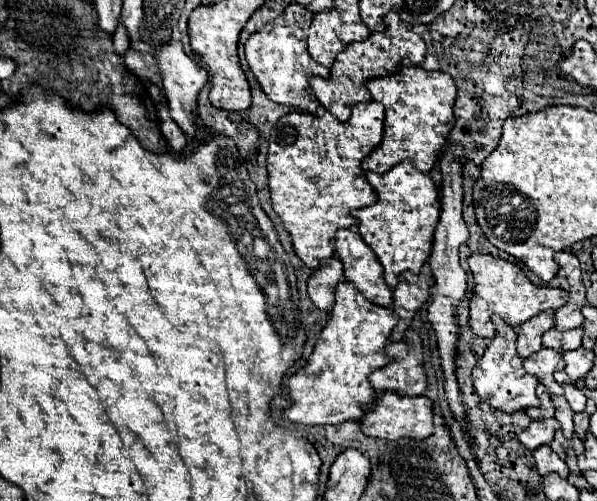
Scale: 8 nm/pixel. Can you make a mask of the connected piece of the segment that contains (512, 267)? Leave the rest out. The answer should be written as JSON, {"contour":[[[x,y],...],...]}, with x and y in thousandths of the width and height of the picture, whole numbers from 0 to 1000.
{"contour":[[[794,507],[784,515],[787,539],[794,547],[794,587],[787,599],[787,651],[791,663],[804,675],[827,675],[827,647],[821,639],[824,627],[834,627],[844,643],[868,655],[891,631],[911,619],[935,619],[938,611],[951,607],[951,583],[941,575],[918,575],[891,567],[871,531],[841,519],[834,511],[807,511]]]}

